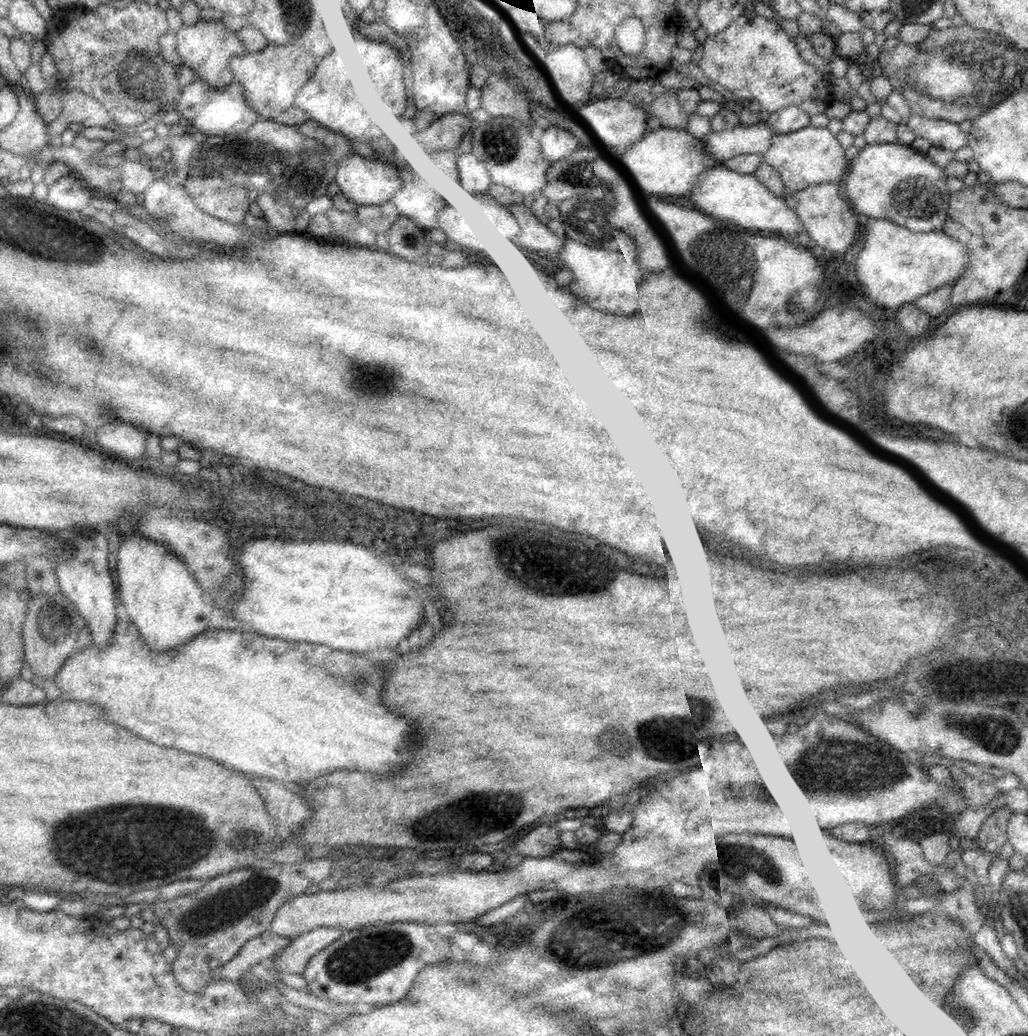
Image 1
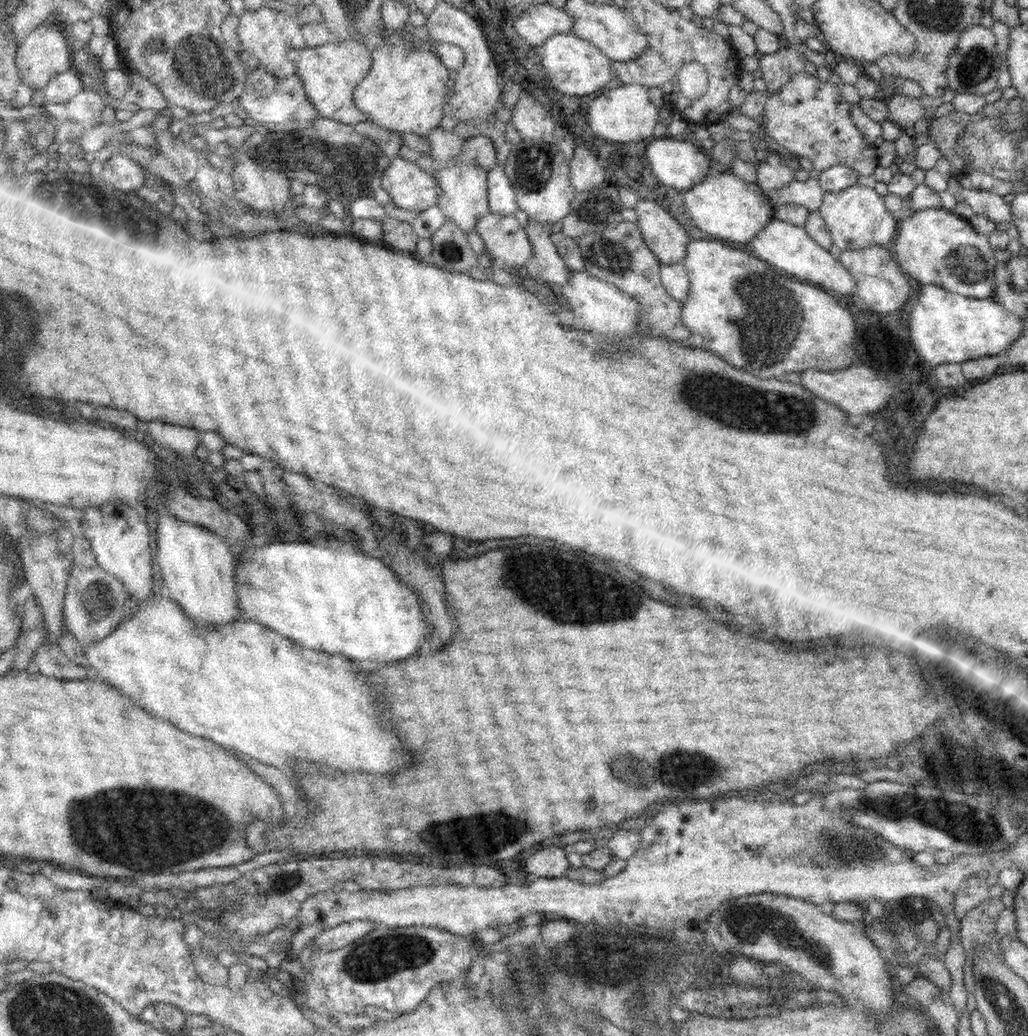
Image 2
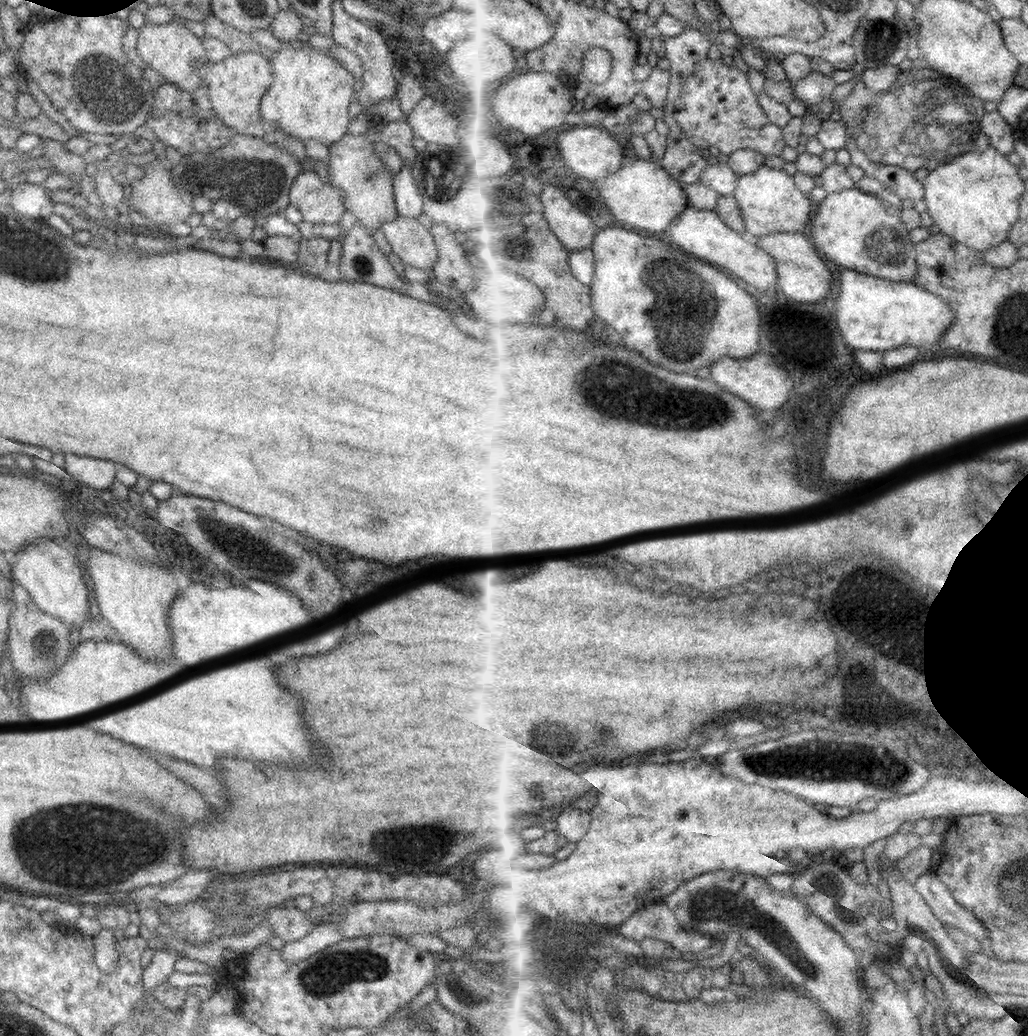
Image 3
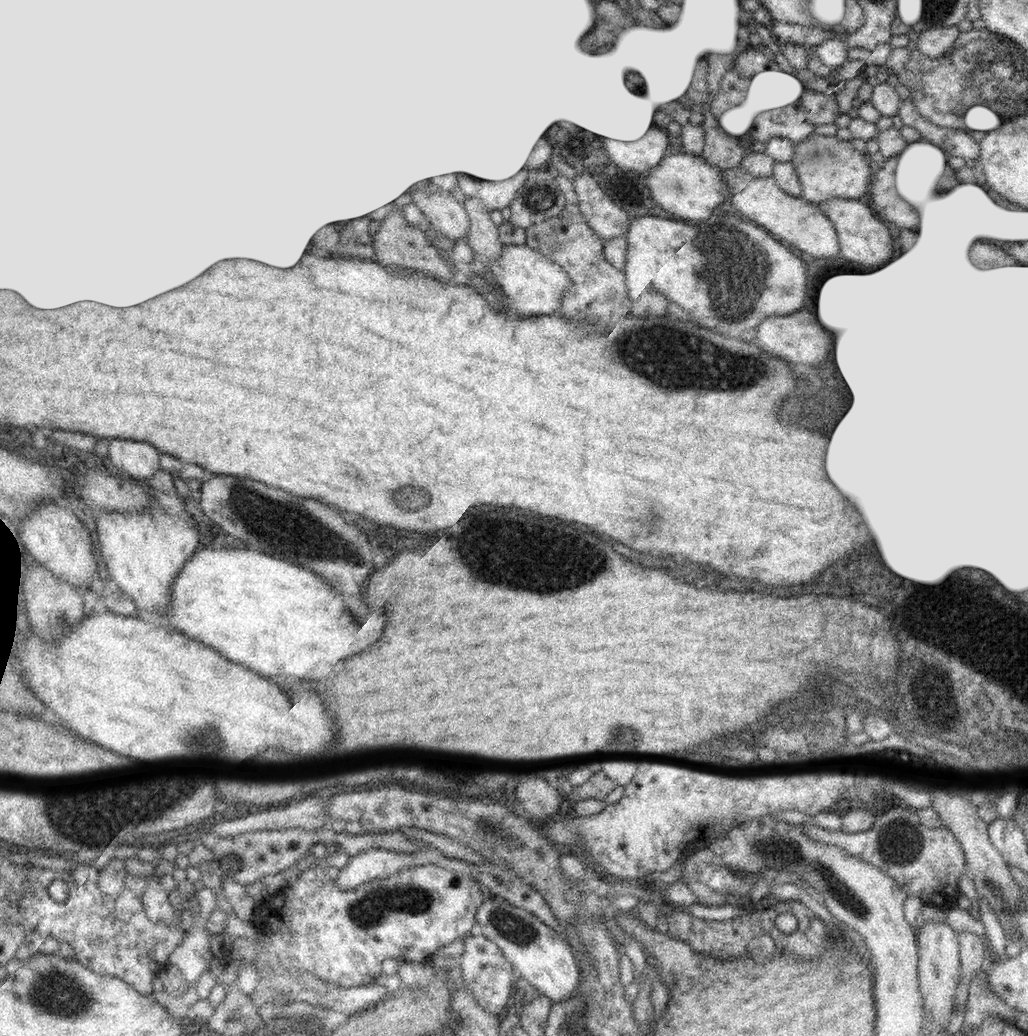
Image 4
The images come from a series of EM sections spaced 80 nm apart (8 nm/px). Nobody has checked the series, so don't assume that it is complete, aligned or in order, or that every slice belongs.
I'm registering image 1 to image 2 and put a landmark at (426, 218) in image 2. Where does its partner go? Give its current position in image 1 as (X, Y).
(384, 210)

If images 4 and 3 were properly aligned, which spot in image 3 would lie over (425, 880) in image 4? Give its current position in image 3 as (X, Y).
(378, 950)

